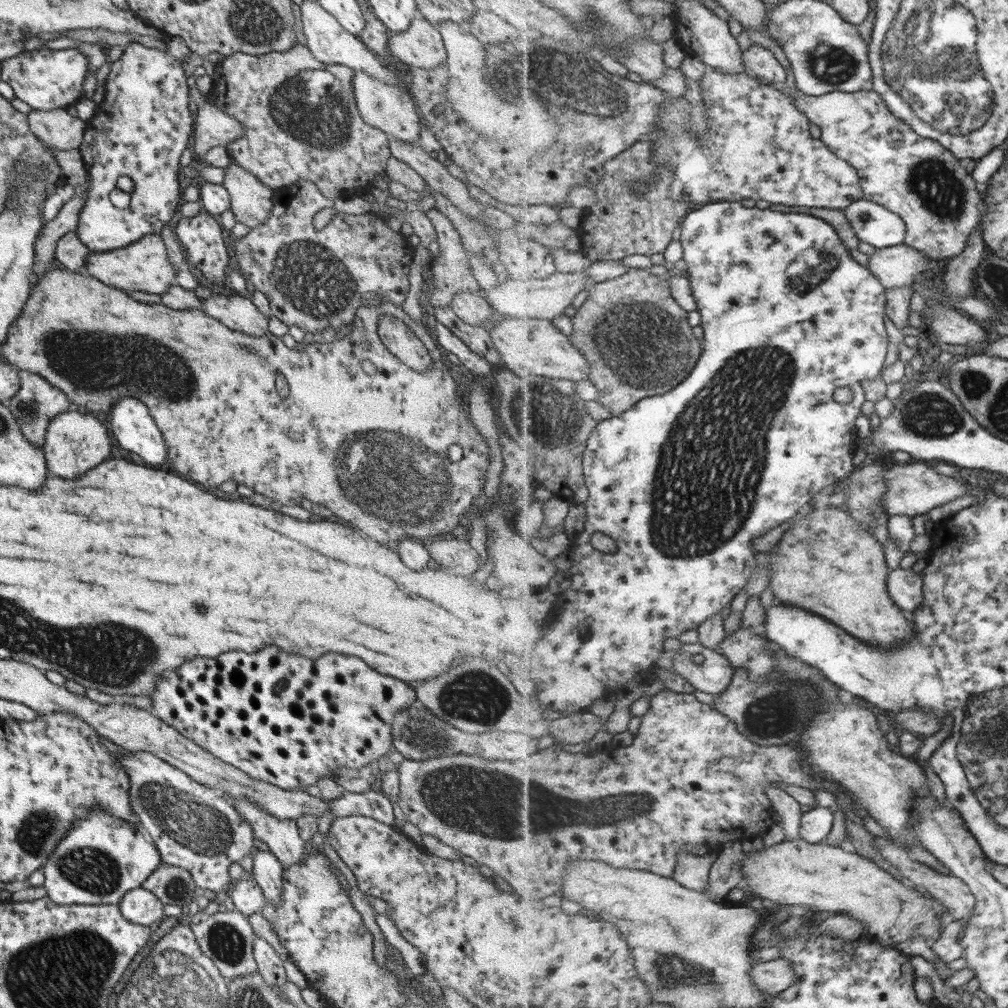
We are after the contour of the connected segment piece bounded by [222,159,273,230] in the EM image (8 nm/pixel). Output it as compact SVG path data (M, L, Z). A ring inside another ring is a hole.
M233 159L223 171L222 186L228 193L229 209L235 221L250 230L261 225L269 217L273 192L251 173L235 165Z

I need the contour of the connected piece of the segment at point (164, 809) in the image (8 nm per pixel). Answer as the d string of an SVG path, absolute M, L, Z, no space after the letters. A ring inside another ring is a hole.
M127 752L127 756L123 757L123 755L119 753L114 753L116 756L116 761L119 764L119 768L125 772L125 776L129 778L129 790L128 790L128 799L130 807L132 811L138 816L138 822L141 824L141 829L145 831L145 834L151 839L156 847L156 850L159 853L159 857L161 862L170 864L174 867L182 868L183 870L189 872L193 882L196 884L196 888L211 890L216 894L225 895L225 893L229 890L231 885L233 885L233 880L229 878L227 873L227 868L229 868L229 864L233 864L233 862L237 863L238 860L241 860L243 856L248 856L253 853L258 848L258 844L255 841L253 836L253 831L251 825L248 822L243 820L243 817L238 814L235 807L231 804L230 800L220 794L218 791L214 791L211 788L203 787L198 783L195 783L191 780L190 777L187 777L184 773L181 773L177 768L170 766L164 760L149 754L148 752Z

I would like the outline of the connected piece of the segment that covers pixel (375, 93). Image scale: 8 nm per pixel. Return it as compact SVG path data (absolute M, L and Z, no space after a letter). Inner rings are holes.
M355 70L353 73L352 89L356 109L365 124L377 128L388 137L396 138L401 142L417 142L422 124L421 118L415 113L411 98L405 89L375 80L370 74L360 70Z

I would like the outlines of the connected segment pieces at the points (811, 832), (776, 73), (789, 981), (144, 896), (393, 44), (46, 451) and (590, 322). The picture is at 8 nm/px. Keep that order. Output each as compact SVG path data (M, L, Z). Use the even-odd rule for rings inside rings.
M813 807L805 809L800 826L800 836L810 843L827 842L833 828L833 808Z
M753 44L744 52L744 61L747 68L753 71L755 78L763 78L771 84L782 84L787 80L787 74L783 64L773 56L771 50L767 50L761 44Z
M786 958L757 962L752 968L752 982L771 997L793 986L798 979L792 962Z
M141 887L126 892L117 904L123 920L148 927L161 920L163 905L152 892Z
M416 15L407 30L389 33L387 53L406 68L433 68L446 60L437 27Z
M73 408L60 412L49 421L41 446L49 475L65 480L79 478L83 472L107 460L111 450L109 440L105 426L93 415Z
M631 267L621 276L588 285L586 291L589 294L588 297L581 306L576 309L574 315L571 317L571 322L573 322L573 334L571 334L572 336L570 337L571 344L573 344L575 348L580 348L579 352L587 358L587 362L589 362L589 366L591 366L591 372L589 372L589 378L587 379L591 381L597 389L597 401L609 408L611 417L616 417L625 411L629 411L630 408L633 408L640 400L647 399L650 396L663 395L666 392L672 391L676 386L679 386L679 384L683 383L684 380L688 378L692 370L698 364L700 356L703 354L703 344L699 344L697 338L693 335L694 324L689 324L689 321L687 321L688 312L681 308L673 297L671 280L668 280L666 276L659 277L651 274L647 268ZM586 332L589 332L589 340L581 340L581 335Z

